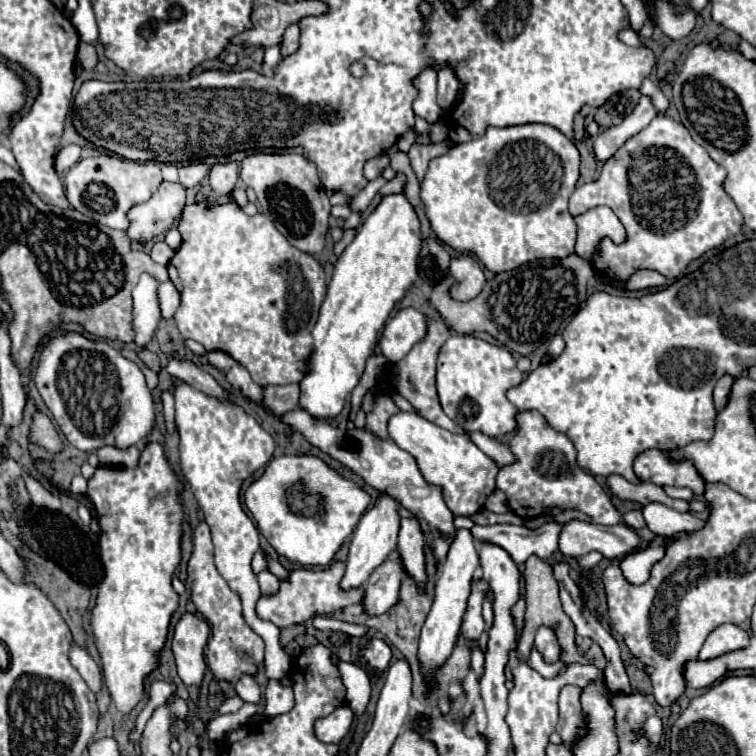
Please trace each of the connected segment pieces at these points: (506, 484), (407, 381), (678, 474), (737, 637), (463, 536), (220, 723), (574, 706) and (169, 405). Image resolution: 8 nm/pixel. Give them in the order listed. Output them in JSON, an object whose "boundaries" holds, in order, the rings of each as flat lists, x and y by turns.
{"boundaries":[[[537,410,517,412,515,420,517,430,507,442,515,462,501,466,497,474,497,488,507,494,509,508,515,514,533,518,549,506,561,506,585,512,595,524,617,524,621,520,621,514,611,504,607,492,591,474,577,466,573,442,565,434,553,430]],[[429,316,429,330,427,330,427,336,415,344,411,348,411,352,393,364,391,368,391,384,395,386,395,390,405,398,409,400,409,404,415,408,417,414,421,414,423,418,427,418,429,422,441,426,441,428,447,428,451,432,457,432,457,434,463,434,465,430,457,428,457,424,453,424,453,420,449,420,445,416,445,412,441,410,441,404,439,404,439,398,437,398,437,390,435,390,435,364,437,364,437,354,441,350,441,346,445,344,449,336,449,328,445,324,441,324,441,320,435,320]],[[649,450,637,456,635,474,643,482,659,486,689,486,695,496,703,496,705,490,705,482,691,460,675,460,665,456,661,450]],[[723,624,707,636,707,640,699,652,699,658,709,660,713,656,721,656,725,652,733,652,733,650,747,648,747,646,749,646,749,634,743,628,739,628,735,624]],[[457,530,455,540,447,552,447,558,441,562,439,570,437,570,437,582,435,582,435,600,431,606,431,612,425,620,425,628,421,630,421,640,419,640,419,652,421,652,421,660,425,660,425,668,437,668,441,666,459,636,459,628,463,624,463,616,465,616,465,608,467,608,467,600,471,594,471,586,475,580,475,570,479,566,479,558,477,558,477,550,475,550,475,540,471,536,469,530]],[[245,704,245,706,243,706,239,712,235,712,235,714,225,714,225,716,217,714,217,716,207,724,207,736,213,738,213,740,223,740,229,732,241,728,241,724,245,724,247,718,249,718,251,714,255,714,257,710,259,710,257,704]],[[565,686,559,694,559,724,557,732,565,744,571,744,579,736,585,734,585,714,581,712,579,704,581,688]],[[168,391,161,392,161,400,163,404,163,415,165,420,165,426,168,433,174,433,176,431,175,424,175,402,173,402,173,395]]]}

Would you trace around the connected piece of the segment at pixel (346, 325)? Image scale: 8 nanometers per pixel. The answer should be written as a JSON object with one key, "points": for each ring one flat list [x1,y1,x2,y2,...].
{"points":[[405,194,383,196,375,210,359,224,357,236,335,264,327,296,311,332,315,352,311,356,311,372,299,384,299,408,315,418,335,418,343,410,391,310,417,278,421,244,421,222]]}

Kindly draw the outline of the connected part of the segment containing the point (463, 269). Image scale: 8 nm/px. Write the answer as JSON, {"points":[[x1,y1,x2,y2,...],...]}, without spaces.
{"points":[[459,256,453,258,449,264,449,272,455,278,453,286,449,288,449,296,453,300,471,300,473,296,477,296,485,284,485,276,483,276,483,268,481,264,471,258,471,256]]}

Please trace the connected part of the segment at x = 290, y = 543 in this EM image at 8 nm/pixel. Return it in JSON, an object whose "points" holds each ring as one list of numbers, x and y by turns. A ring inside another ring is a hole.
{"points":[[285,454,273,458,267,464,263,476,257,478,245,490,245,506,253,514,259,532,267,538,267,542,275,548,279,556,285,556,287,560,297,562,301,566,329,566,339,546,355,530,369,502,371,498,361,488,353,486,353,482,347,482,325,462,309,454,299,454,299,456]]}

